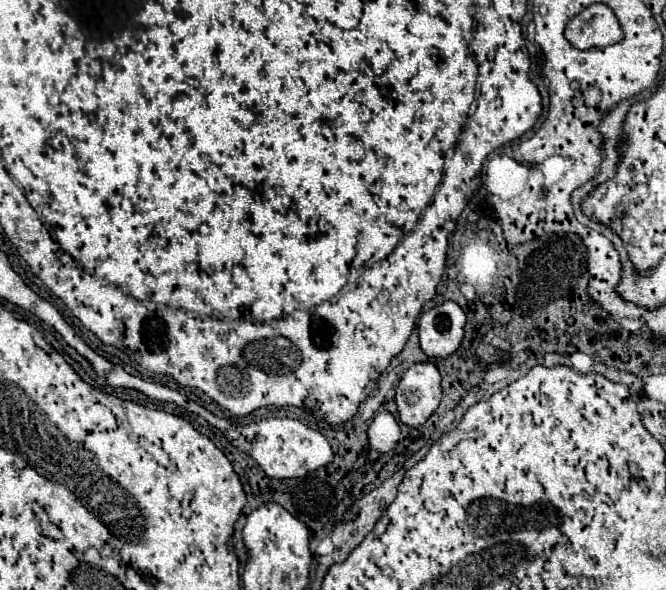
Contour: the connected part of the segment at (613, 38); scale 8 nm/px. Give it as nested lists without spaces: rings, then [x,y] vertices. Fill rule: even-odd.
[[[595,3],[567,23],[565,39],[577,49],[591,49],[619,43],[623,35],[613,11],[603,3]]]

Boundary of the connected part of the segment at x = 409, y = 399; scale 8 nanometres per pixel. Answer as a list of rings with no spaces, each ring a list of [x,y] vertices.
[[[433,363],[411,365],[401,377],[395,403],[401,423],[409,427],[423,425],[441,401],[441,375]]]

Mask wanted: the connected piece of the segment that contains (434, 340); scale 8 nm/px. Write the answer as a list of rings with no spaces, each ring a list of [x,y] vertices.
[[[453,301],[425,311],[417,325],[421,351],[429,357],[449,357],[461,346],[463,327],[465,313]]]

